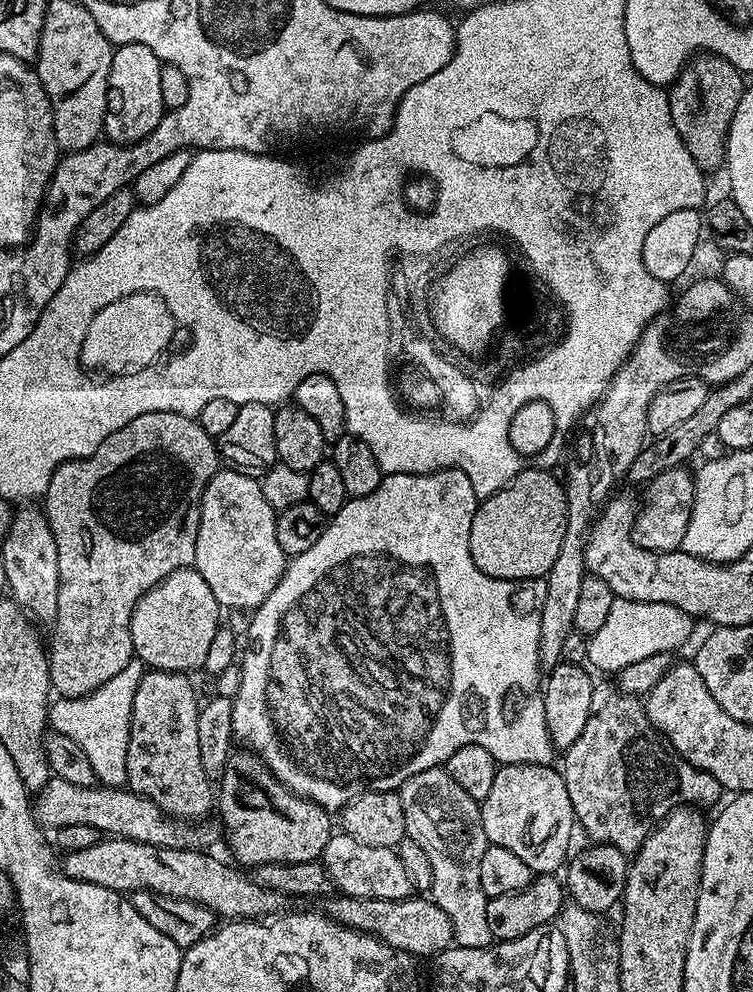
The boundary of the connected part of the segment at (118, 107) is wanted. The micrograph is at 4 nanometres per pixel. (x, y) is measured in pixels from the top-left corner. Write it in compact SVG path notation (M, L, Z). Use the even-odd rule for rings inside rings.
M122 44L112 53L110 78L108 79L108 109L104 119L104 136L113 144L133 144L154 126L165 114L160 89L160 66L162 61L150 50L150 46L141 44Z

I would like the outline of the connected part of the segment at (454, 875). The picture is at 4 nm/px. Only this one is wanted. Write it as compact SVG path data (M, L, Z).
M447 767L422 770L399 789L402 812L406 814L407 839L418 842L430 858L432 890L430 899L450 918L453 941L461 948L486 948L493 943L486 922L486 906L490 899L482 890L482 854L489 842L482 830L479 803L450 778Z

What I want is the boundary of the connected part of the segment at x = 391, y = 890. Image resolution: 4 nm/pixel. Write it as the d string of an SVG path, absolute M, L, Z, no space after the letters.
M333 834L326 842L322 863L330 874L333 885L345 896L378 898L379 900L406 900L413 895L412 879L402 866L402 858L395 848L362 846L358 838Z

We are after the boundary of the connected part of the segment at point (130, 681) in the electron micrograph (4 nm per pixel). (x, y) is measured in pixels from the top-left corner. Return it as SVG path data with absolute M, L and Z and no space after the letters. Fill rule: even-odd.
M134 658L119 674L114 674L110 682L106 682L89 696L81 696L79 700L53 699L48 710L51 731L66 734L66 738L78 742L78 746L86 750L86 758L90 758L90 766L94 766L97 781L109 788L119 788L127 785L128 782L126 750L132 737L130 722L134 710L134 694L138 694L138 686L142 682L145 671L146 665Z

